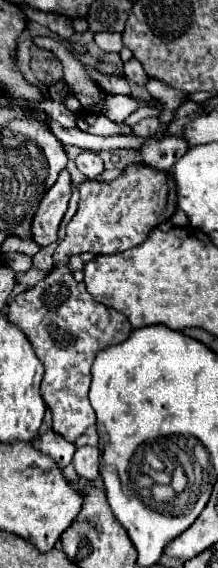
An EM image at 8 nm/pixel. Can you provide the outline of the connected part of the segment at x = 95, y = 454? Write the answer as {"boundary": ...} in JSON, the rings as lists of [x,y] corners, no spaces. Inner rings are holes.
{"boundary":[[[80,447],[74,453],[72,465],[74,465],[78,477],[92,481],[98,477],[98,461],[100,461],[98,447]]]}

